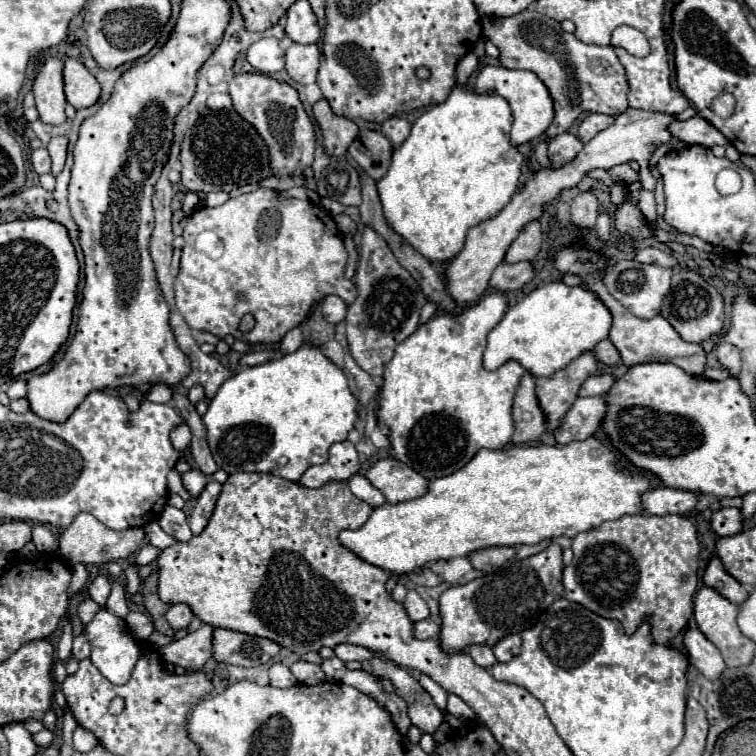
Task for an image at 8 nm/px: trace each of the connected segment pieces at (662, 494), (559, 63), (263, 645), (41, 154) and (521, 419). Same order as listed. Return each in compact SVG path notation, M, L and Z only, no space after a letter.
M658 487L642 495L642 503L650 515L684 515L696 505L696 495L692 491L672 489L672 487Z
M526 9L514 17L484 17L484 35L500 49L500 61L508 69L528 69L536 73L548 87L554 99L556 117L546 129L546 139L552 139L580 117L582 111L598 111L620 115L628 109L628 79L624 65L612 47L586 45L572 33L564 33L560 23L540 15L536 9Z
M230 629L214 631L214 659L220 663L254 667L268 663L278 655L278 651L280 645L264 637L252 637Z
M40 147L40 149L36 149L34 153L32 153L32 167L34 167L34 171L38 173L38 175L42 175L42 173L50 173L50 155L48 155L48 151L46 151L46 147Z
M524 373L514 397L514 423L516 431L514 443L530 443L536 441L546 429L546 415L538 405L536 397L536 377L532 373Z

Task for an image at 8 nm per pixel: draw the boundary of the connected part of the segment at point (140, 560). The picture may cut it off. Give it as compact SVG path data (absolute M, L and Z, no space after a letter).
M151 544L143 546L137 553L134 562L136 565L141 567L142 565L147 565L155 560L160 554L160 550L153 547Z

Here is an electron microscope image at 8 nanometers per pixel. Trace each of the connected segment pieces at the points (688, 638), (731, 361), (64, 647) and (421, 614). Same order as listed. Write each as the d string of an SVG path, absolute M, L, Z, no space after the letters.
M688 629L684 635L684 647L692 665L708 679L718 679L726 669L726 663L714 643L710 643L700 629Z
M720 343L716 349L716 357L718 357L720 365L730 373L730 377L738 377L742 361L740 361L740 351L734 345Z
M70 617L62 629L62 637L60 637L60 643L58 643L58 659L62 659L64 663L68 661L68 653L72 649L72 639L74 639L74 633L72 633L72 623L70 623Z
M412 589L412 591L408 591L408 595L406 595L406 599L404 599L404 607L406 607L406 613L408 613L408 617L416 623L416 621L422 621L422 619L426 619L428 615L430 615L430 611L428 611L428 605L424 603L424 599Z

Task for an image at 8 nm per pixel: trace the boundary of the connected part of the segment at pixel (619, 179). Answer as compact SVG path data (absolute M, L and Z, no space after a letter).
M614 167L614 169L610 169L610 175L616 183L634 183L634 181L638 181L638 173L630 167Z

